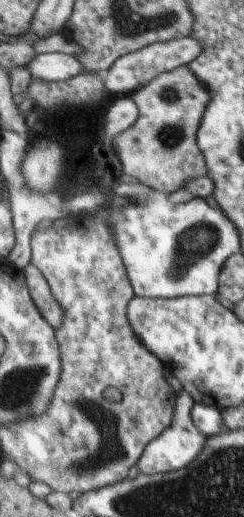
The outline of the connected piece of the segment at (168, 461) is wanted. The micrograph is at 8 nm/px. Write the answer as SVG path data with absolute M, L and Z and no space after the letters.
M184 390L178 391L176 394L177 414L175 415L173 426L166 428L157 439L154 439L146 446L144 454L136 464L138 473L142 474L142 476L159 475L183 468L198 456L202 446L204 446L205 436L202 436L196 430L190 418L190 408L192 408L193 399Z

